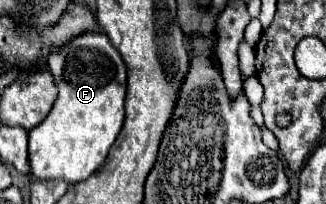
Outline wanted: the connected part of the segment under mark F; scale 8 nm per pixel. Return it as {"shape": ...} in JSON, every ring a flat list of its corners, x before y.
{"shape":[[82,34,74,38,70,44,50,54,48,70,54,76,58,86,58,98,54,108,46,116,42,124,30,130,30,162,32,176,38,180,66,180,70,184,86,180,108,156,120,128,124,124,124,96,126,96,126,64,120,52,112,46,112,42,104,34]]}

